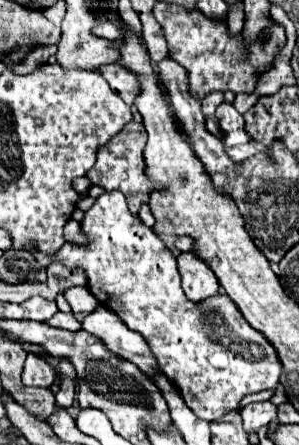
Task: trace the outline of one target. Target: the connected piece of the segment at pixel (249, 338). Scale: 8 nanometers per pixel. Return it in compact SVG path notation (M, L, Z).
M111 191L97 197L95 205L87 211L83 229L89 237L87 247L65 243L59 253L51 256L43 255L32 247L26 247L25 250L45 267L55 261L67 267L81 267L89 279L89 291L103 307L115 311L131 331L139 331L143 335L161 369L181 389L187 407L191 407L195 415L205 421L215 421L229 411L239 411L241 399L245 395L279 385L281 363L275 355L275 349L271 349L271 343L267 343L267 339L263 339L263 335L259 335L259 331L255 331L243 319L241 311L231 299L227 299L227 295L215 295L207 299L207 303L191 303L185 295L181 295L181 277L177 273L173 253L149 227L143 225L139 217L129 213L123 193Z

